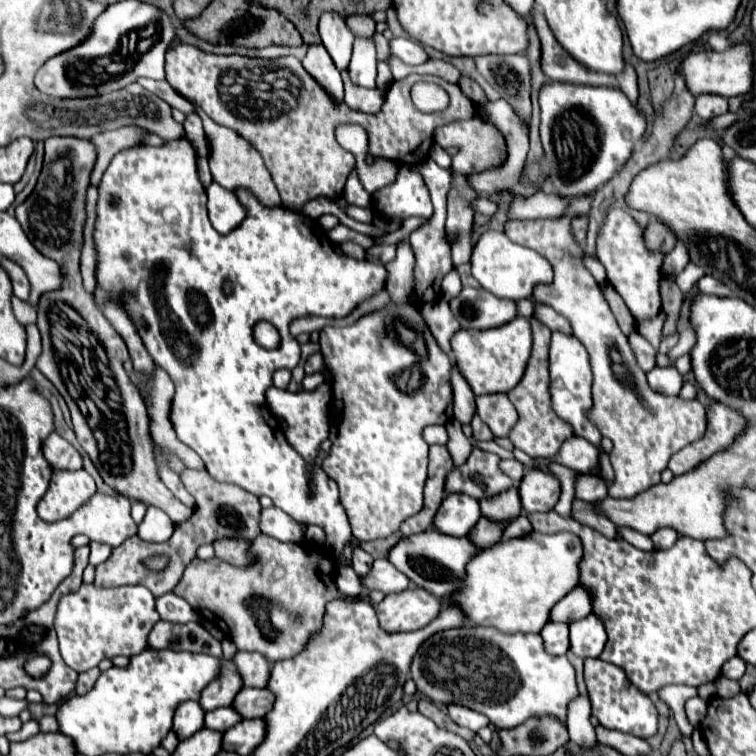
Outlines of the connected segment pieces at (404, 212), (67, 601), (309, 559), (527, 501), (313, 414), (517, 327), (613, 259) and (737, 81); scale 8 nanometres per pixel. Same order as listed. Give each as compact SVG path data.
M401 165L395 183L373 195L373 211L401 219L431 217L433 205L419 169Z
M83 583L77 591L61 597L53 625L63 661L77 673L83 673L99 665L103 659L139 655L145 649L145 639L157 621L159 613L155 609L155 597L147 591L147 587L125 585L105 589L95 583Z
M259 535L255 541L255 565L251 567L233 567L217 557L203 561L195 557L177 587L173 589L175 595L183 597L185 601L191 603L193 611L199 613L205 621L211 621L217 625L225 637L229 637L237 651L257 651L265 655L271 663L289 659L305 649L309 639L321 631L323 627L323 615L325 615L325 605L333 599L349 599L347 595L341 595L335 585L335 569L337 561L329 555L323 553L313 543L301 545L301 543L281 543L277 539L269 539L267 535Z
M535 469L527 471L519 483L519 495L523 509L531 511L551 511L561 495L561 483L553 473Z
M325 383L325 385L321 385L313 393L309 393L309 391L289 393L289 391L281 391L277 387L269 387L269 391L267 391L267 403L269 403L273 415L277 415L279 419L287 421L285 437L287 437L289 445L297 453L301 453L309 463L315 463L317 449L319 449L321 441L325 441L329 437L329 403L331 403L329 385Z
M517 317L513 323L505 323L505 327L485 331L459 329L451 339L451 361L475 395L507 393L525 373L525 365L531 355L531 341L529 319L525 317Z
M611 209L597 233L597 259L607 269L609 285L621 295L631 315L641 319L651 319L661 311L659 285L663 279L663 257L661 251L649 251L643 239L643 227L625 211Z
M735 43L721 53L717 51L693 53L683 61L681 73L685 75L687 89L693 95L701 95L701 93L715 93L723 97L747 95L753 89L753 47L749 43Z

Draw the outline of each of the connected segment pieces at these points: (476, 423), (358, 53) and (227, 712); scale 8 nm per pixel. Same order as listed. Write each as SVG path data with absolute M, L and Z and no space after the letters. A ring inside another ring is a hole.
M477 413L471 419L471 427L473 427L473 441L489 441L489 439L493 439L493 435L489 435L489 427L485 427L485 423L479 419Z
M355 37L353 57L349 63L349 75L355 85L375 87L377 79L377 51L373 37Z
M219 707L213 711L207 711L205 715L205 727L215 731L227 731L229 727L237 725L241 721L241 715L233 707Z

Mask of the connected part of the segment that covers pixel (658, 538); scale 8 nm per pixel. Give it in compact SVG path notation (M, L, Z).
M659 529L659 531L655 531L651 535L651 539L653 539L657 549L667 549L667 547L671 547L677 541L677 531L673 531L673 529Z

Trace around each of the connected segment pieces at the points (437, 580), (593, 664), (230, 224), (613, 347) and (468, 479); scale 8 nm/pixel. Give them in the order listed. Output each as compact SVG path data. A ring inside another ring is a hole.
M425 531L419 535L403 537L391 551L389 561L401 569L417 587L433 593L435 597L449 597L463 589L465 585L465 565L473 559L481 549L469 537L451 537L439 531Z
M587 659L585 683L587 683L591 705L593 705L593 715L599 719L603 727L615 729L621 733L631 733L641 739L649 739L657 733L657 709L653 701L627 679L621 667L615 667L601 659Z
M215 183L207 189L207 199L209 219L219 235L227 235L247 217L247 209L241 205L237 195L223 191L223 187L217 187Z
M567 217L507 221L505 235L513 243L537 251L553 267L553 283L549 287L537 287L533 299L565 315L571 321L573 335L581 339L589 353L593 371L593 409L589 411L589 419L599 427L601 435L613 441L611 465L615 479L609 485L609 495L625 499L657 485L671 455L705 435L705 407L697 399L683 399L679 395L665 397L649 387L645 373L639 369L629 341L619 329L599 285L583 267L583 249L575 243L569 223Z
M481 449L471 451L465 465L455 467L447 475L445 491L449 493L467 493L475 499L485 495L495 495L513 485L513 481L499 469L499 457L485 453Z

